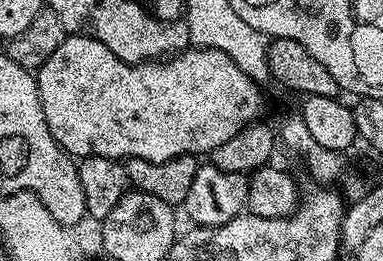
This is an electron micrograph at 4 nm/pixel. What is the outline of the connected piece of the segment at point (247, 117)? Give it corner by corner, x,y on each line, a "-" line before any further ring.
70,34
35,74
47,129
51,129
51,137
71,157
94,155
118,161
142,159
162,163
180,155
208,156
235,137
235,133
258,122
265,107
258,83
247,77
227,53
210,47
186,49
164,61
128,63
99,40

